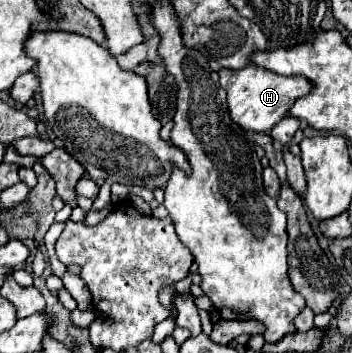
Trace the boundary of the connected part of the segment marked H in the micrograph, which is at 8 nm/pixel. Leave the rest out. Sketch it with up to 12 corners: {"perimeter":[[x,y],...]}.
{"perimeter":[[254,65],[220,69],[234,123],[282,145],[314,85]]}

